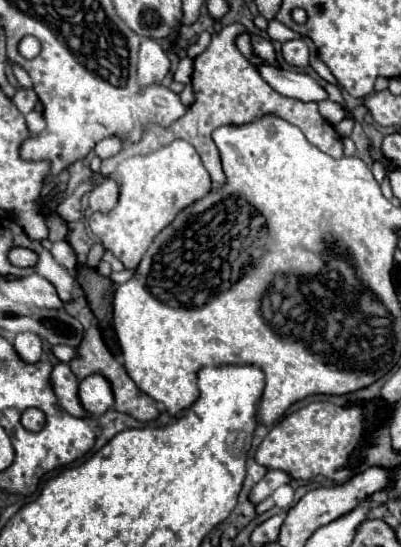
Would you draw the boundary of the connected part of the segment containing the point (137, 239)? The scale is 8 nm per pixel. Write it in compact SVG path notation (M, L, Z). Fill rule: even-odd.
M173 141L147 155L123 159L115 169L115 181L119 183L119 203L109 215L93 213L89 227L103 247L123 261L125 269L135 269L151 241L175 221L177 213L211 191L211 177L187 141Z

